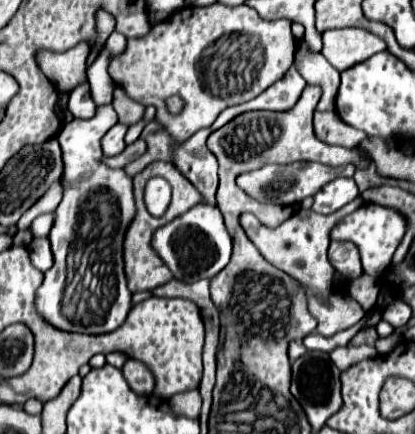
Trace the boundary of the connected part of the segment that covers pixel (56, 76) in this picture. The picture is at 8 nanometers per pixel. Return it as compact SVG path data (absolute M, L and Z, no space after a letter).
M80 42L74 48L62 52L62 54L58 54L58 52L42 52L40 68L54 82L54 86L58 90L70 92L78 82L82 82L86 78L86 58L88 58L88 54L90 54L90 44L88 42Z

